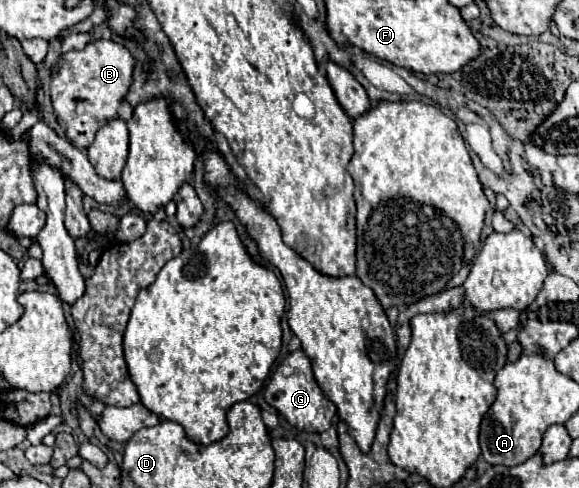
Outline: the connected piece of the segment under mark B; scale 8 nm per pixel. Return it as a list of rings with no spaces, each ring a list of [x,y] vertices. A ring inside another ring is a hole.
[[[94,41],[82,51],[70,51],[58,59],[58,69],[52,75],[52,105],[68,141],[76,149],[86,149],[96,131],[110,119],[116,119],[116,109],[122,103],[132,83],[134,59],[126,47],[114,41]]]

